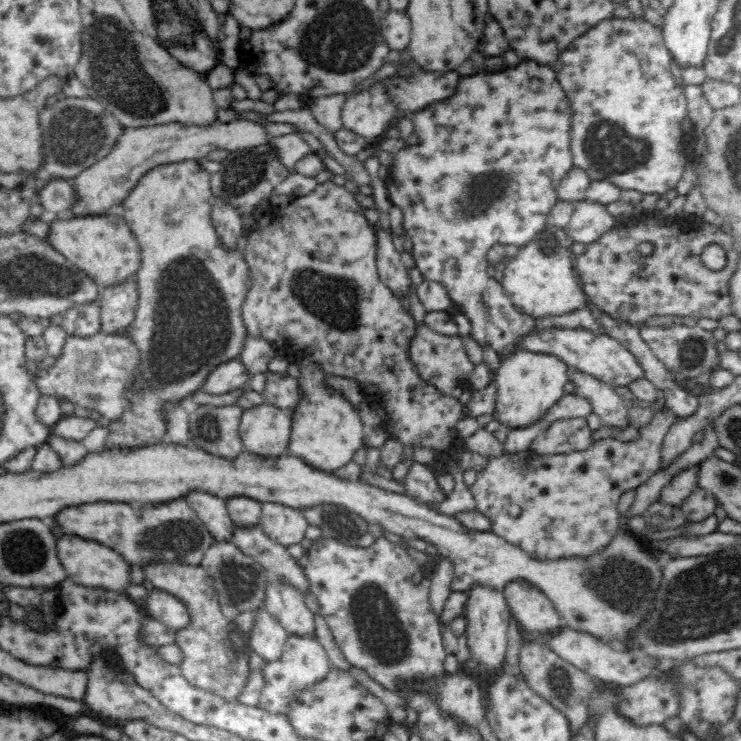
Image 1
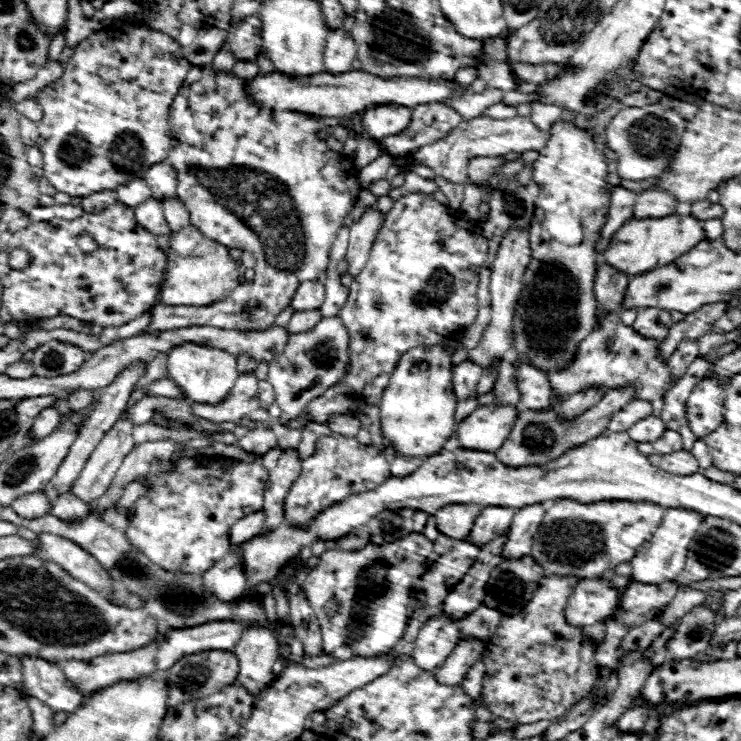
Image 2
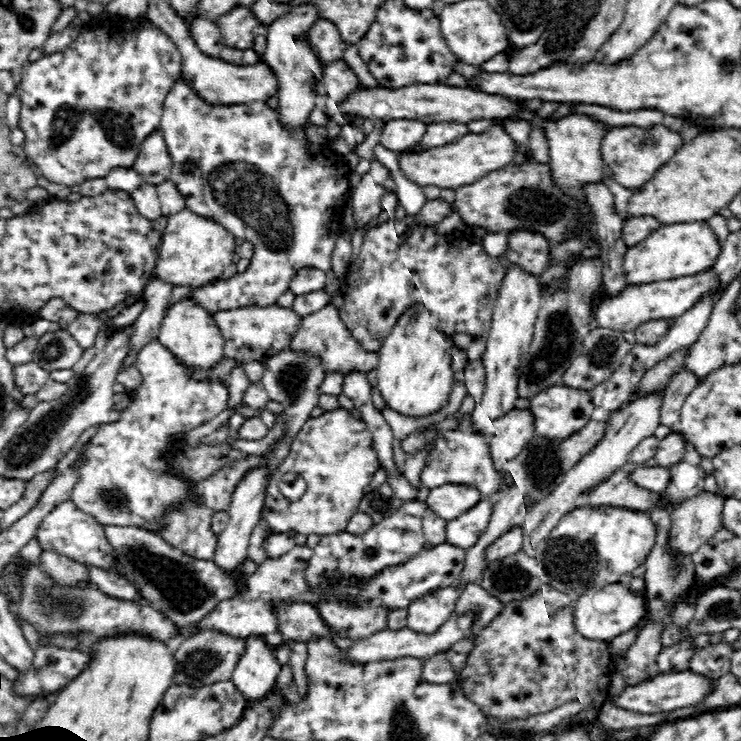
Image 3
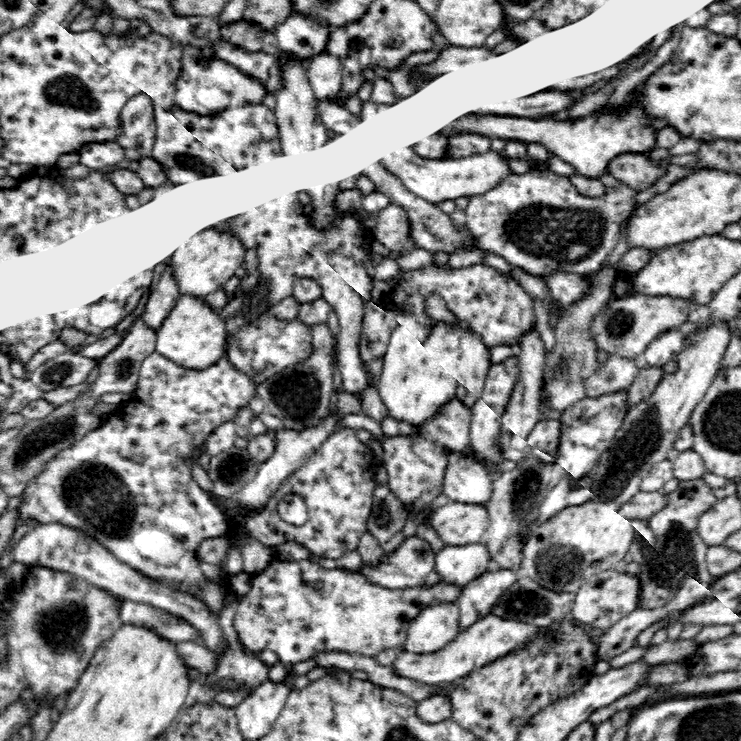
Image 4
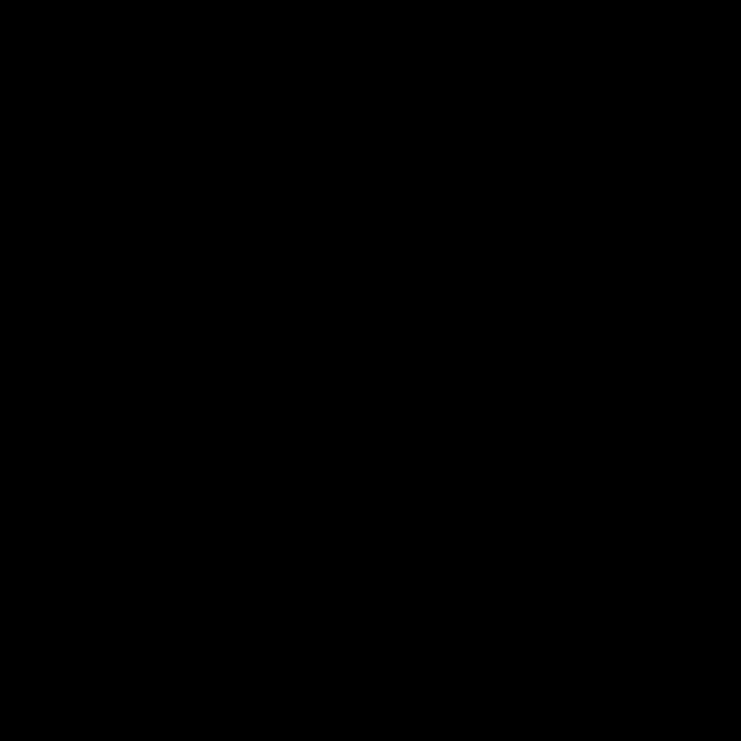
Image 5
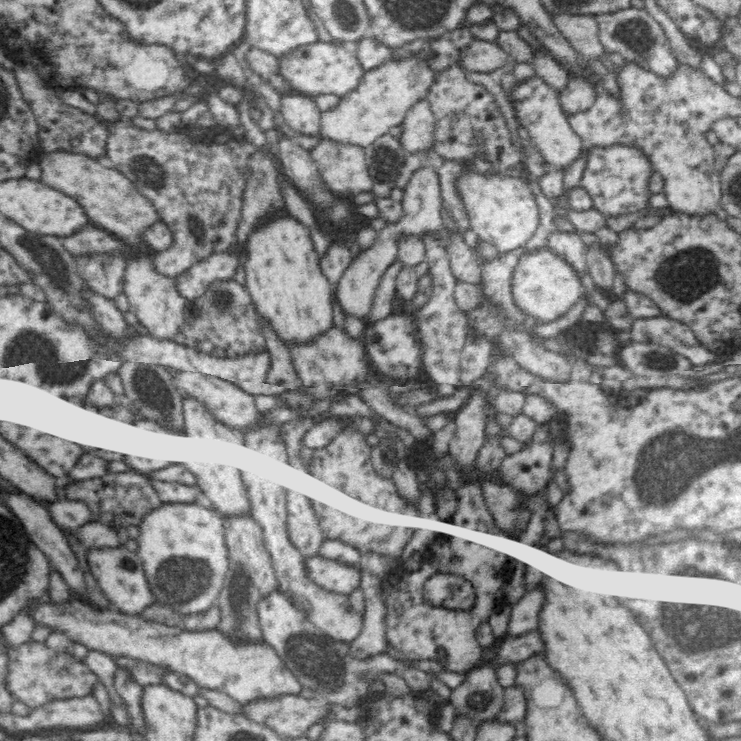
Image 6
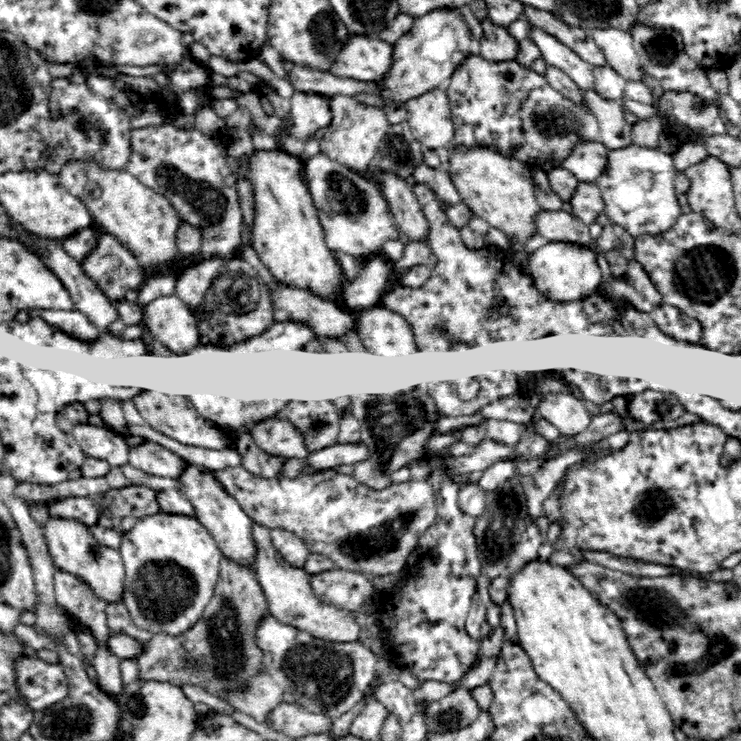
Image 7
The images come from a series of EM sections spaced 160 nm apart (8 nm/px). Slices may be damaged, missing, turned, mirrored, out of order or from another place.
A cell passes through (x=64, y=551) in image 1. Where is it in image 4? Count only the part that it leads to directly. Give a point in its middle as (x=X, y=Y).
(x=725, y=517)

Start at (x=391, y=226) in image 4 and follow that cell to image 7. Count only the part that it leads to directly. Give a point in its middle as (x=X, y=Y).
(x=353, y=136)

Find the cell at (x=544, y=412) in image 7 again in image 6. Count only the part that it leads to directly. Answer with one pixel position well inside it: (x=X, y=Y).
(x=549, y=366)

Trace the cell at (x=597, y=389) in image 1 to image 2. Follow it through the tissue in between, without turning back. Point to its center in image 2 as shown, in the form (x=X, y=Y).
(x=94, y=478)

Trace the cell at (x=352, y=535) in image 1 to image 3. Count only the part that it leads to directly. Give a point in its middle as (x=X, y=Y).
(x=379, y=504)

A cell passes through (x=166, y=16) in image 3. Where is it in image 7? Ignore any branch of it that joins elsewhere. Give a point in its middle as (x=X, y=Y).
(x=589, y=161)

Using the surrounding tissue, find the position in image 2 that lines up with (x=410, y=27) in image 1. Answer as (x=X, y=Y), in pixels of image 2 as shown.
(x=330, y=27)

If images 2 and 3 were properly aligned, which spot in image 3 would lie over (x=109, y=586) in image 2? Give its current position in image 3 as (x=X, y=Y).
(x=103, y=573)

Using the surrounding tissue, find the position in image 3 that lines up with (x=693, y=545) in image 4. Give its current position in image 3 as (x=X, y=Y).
(x=680, y=531)

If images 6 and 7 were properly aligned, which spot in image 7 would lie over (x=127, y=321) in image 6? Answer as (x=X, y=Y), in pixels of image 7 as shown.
(x=138, y=328)

